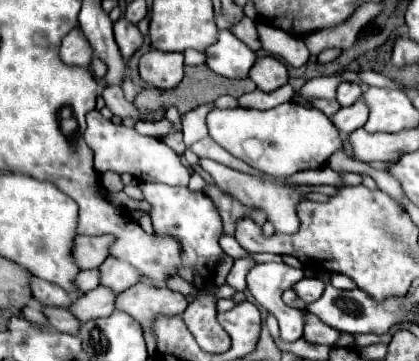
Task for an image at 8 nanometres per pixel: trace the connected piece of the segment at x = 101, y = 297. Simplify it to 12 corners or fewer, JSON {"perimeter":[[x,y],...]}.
{"perimeter":[[97,286],[71,304],[71,312],[87,322],[115,310],[115,292]]}

